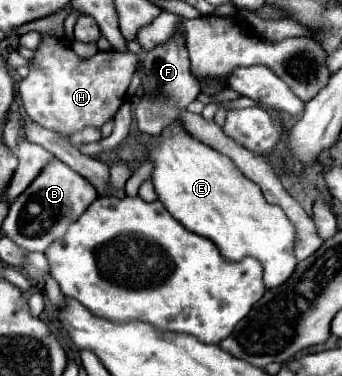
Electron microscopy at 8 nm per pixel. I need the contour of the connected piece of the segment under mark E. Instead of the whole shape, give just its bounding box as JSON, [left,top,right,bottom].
[118,122,298,290]

